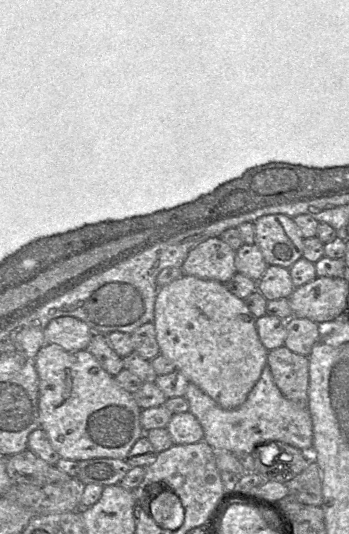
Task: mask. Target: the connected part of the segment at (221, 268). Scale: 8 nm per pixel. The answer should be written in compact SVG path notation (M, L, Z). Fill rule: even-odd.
M210 238L193 248L181 269L183 275L225 283L236 271L236 251L221 238Z

